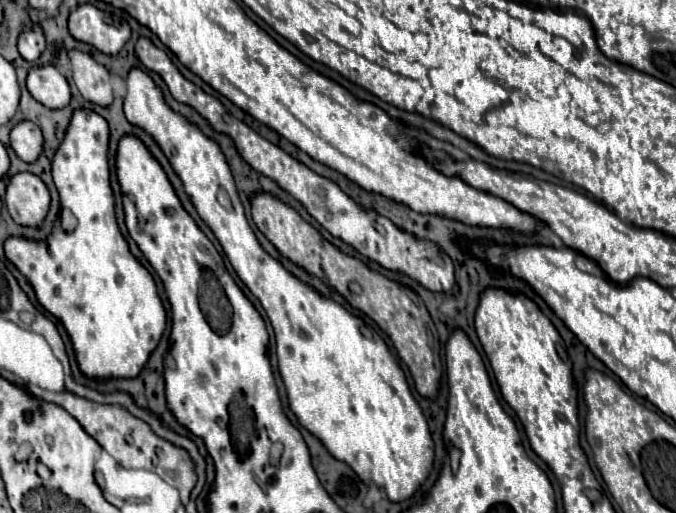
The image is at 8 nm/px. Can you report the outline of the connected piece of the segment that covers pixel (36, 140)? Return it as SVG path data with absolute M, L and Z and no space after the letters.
M30 120L18 122L10 130L10 146L24 162L34 162L42 152L40 128Z

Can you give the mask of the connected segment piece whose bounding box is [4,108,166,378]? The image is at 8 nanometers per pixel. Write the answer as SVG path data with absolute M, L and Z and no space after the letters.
M80 108L80 110L74 110L72 112L72 118L70 118L70 124L66 128L66 134L64 134L64 140L60 142L54 158L52 158L52 176L54 176L54 184L58 186L58 192L60 192L60 198L62 198L62 206L64 208L70 208L74 212L74 216L78 218L78 224L76 228L70 232L70 236L48 236L46 240L42 242L36 242L36 240L28 240L28 238L8 238L6 244L4 244L4 250L6 250L6 258L28 278L28 282L34 286L36 290L36 298L38 302L48 310L52 312L56 318L62 320L70 340L72 340L72 346L76 350L76 360L78 360L78 366L80 370L86 374L86 376L92 376L92 378L132 378L132 376L138 376L138 372L144 368L150 352L156 348L164 328L166 328L166 312L164 312L164 306L162 306L162 300L158 296L158 290L156 290L156 284L154 284L154 278L152 274L132 256L132 252L128 250L128 244L124 240L124 236L120 234L120 228L116 224L116 212L114 212L114 196L112 196L112 188L110 188L110 164L108 164L108 124L106 120L96 114L94 110L88 110L88 108Z

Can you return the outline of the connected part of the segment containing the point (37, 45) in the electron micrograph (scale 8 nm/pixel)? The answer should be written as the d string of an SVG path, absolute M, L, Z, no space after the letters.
M32 26L32 28L24 30L18 38L18 52L28 62L36 62L38 56L42 54L44 46L46 46L46 40L44 40L44 32L40 26Z

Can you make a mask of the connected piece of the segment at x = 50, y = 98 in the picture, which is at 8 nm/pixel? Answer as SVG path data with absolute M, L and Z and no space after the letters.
M52 64L34 66L28 72L26 86L30 94L48 108L62 108L70 102L68 80Z

